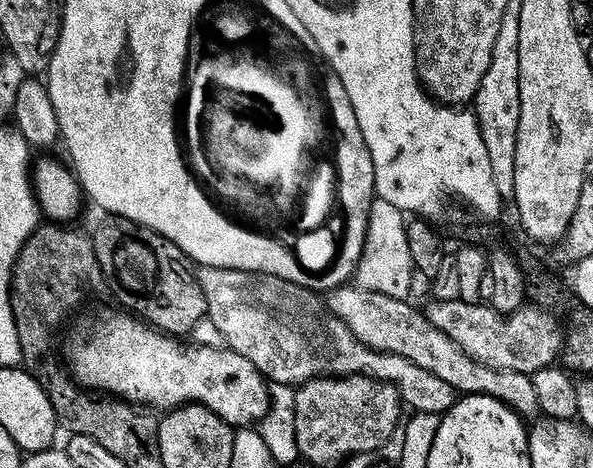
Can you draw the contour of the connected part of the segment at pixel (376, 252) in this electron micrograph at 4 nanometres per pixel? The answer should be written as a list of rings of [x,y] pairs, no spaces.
[[[376,197],[371,204],[367,221],[367,239],[363,245],[363,255],[355,269],[354,281],[361,288],[381,292],[385,296],[406,299],[411,290],[411,281],[417,278],[413,256],[409,254],[407,223],[403,211],[398,210],[389,200]]]

